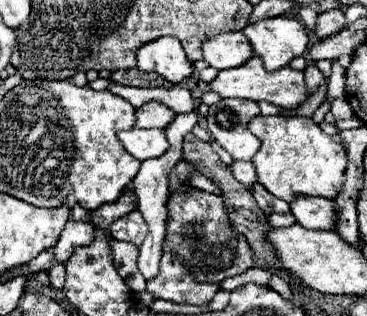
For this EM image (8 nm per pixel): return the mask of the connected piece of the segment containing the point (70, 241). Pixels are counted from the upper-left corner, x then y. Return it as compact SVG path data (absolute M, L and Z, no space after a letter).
M67 221L59 243L55 245L55 253L51 263L45 267L45 271L49 271L51 267L65 263L67 257L71 257L71 253L81 247L81 245L89 245L93 241L93 225L91 223L77 223L77 221Z

